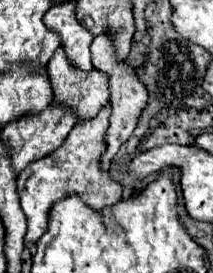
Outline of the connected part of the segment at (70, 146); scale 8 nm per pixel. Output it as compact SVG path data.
M108 104L98 112L98 116L90 120L80 120L70 130L60 148L44 158L30 162L18 174L18 190L20 190L20 206L28 220L26 244L36 244L36 240L46 232L48 212L52 204L70 194L82 194L84 200L94 208L102 210L106 206L116 204L122 198L120 182L112 180L110 170L102 170L100 156L104 154L104 134L108 130Z

